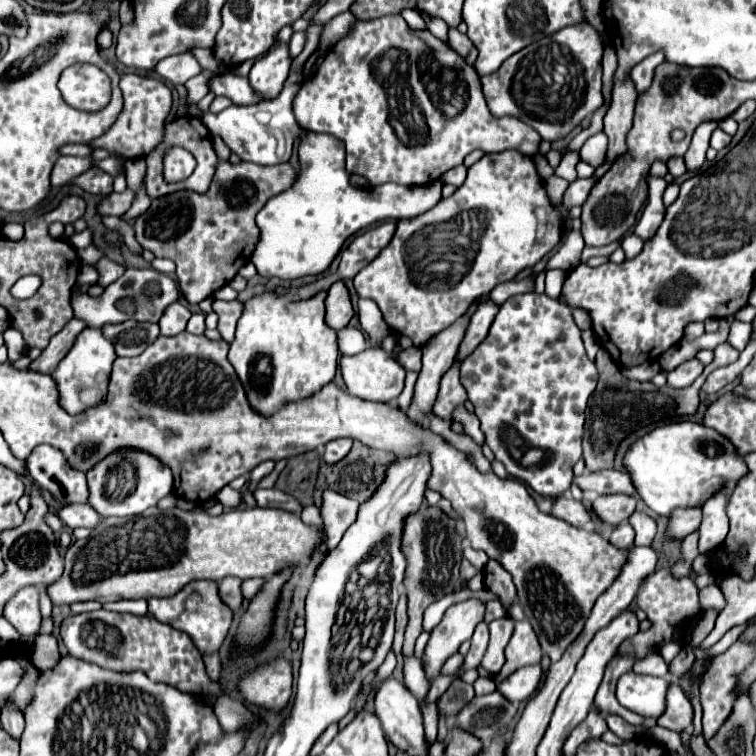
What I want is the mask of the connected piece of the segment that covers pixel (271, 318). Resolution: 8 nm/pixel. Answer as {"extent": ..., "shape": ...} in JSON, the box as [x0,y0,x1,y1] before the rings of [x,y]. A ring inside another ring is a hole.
{"extent":[228,291,338,417],"shape":[[[326,291],[306,301],[288,301],[280,293],[262,293],[244,305],[228,361],[244,385],[250,405],[262,417],[274,415],[286,403],[314,395],[334,379],[338,345],[336,331],[324,321],[324,297]]]}

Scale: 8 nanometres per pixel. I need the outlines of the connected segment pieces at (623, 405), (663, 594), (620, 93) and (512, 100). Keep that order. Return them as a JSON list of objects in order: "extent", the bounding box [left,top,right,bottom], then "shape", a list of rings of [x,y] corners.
[{"extent":[582,343,738,471],"shape":[[[722,343],[714,349],[714,361],[706,365],[704,373],[686,389],[674,389],[674,387],[656,387],[654,383],[638,383],[638,381],[628,381],[618,373],[616,363],[606,351],[598,351],[596,355],[596,367],[600,373],[598,387],[594,389],[588,409],[586,409],[586,433],[582,441],[584,449],[584,461],[588,471],[598,471],[598,469],[610,469],[614,451],[618,443],[630,435],[632,431],[650,425],[650,423],[660,423],[660,421],[670,421],[680,415],[692,415],[698,409],[698,391],[702,383],[706,381],[708,373],[712,373],[718,367],[724,367],[728,363],[734,363],[738,359],[738,351],[730,347],[730,343]]]},{"extent":[620,569,700,659],"shape":[[[660,569],[654,571],[650,577],[646,577],[646,581],[642,583],[636,603],[642,611],[646,611],[648,619],[652,621],[652,627],[648,631],[640,631],[634,637],[626,639],[620,645],[620,653],[632,653],[636,655],[636,659],[642,659],[646,653],[650,651],[660,651],[660,647],[668,641],[676,641],[682,639],[682,629],[680,629],[680,621],[684,619],[692,619],[700,613],[700,605],[698,605],[698,589],[694,585],[694,581],[690,577],[684,579],[674,579],[670,575],[668,569]]]},{"extent":[594,77,636,179],"shape":[[[626,77],[626,81],[620,83],[614,87],[612,105],[604,117],[604,133],[608,137],[608,149],[606,149],[606,161],[602,163],[602,167],[596,167],[594,171],[596,179],[600,179],[616,161],[616,157],[620,157],[626,151],[626,133],[630,131],[632,125],[636,89],[630,77]]]},{"extent":[480,23,604,141],"shape":[[[588,23],[570,25],[566,29],[560,29],[554,35],[548,35],[526,49],[518,51],[510,59],[502,63],[502,69],[492,73],[490,77],[480,77],[482,91],[488,103],[488,109],[494,117],[516,117],[536,129],[544,141],[556,141],[566,137],[574,127],[580,125],[580,121],[588,115],[592,115],[602,105],[602,51],[604,51],[604,39],[596,29],[592,29]]]}]

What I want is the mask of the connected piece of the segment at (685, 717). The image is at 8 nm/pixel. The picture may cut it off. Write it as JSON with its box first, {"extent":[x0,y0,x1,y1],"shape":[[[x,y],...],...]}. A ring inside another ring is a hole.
{"extent":[658,683,692,733],"shape":[[[670,683],[670,689],[666,691],[666,709],[662,717],[658,717],[658,725],[676,733],[690,729],[692,725],[692,705],[676,683]]]}

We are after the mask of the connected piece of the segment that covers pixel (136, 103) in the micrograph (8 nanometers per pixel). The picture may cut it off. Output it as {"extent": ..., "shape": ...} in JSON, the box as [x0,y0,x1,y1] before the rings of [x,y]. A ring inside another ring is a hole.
{"extent":[90,73,172,159],"shape":[[[126,73],[120,77],[120,89],[124,95],[124,107],[118,121],[102,135],[90,141],[90,147],[102,147],[124,159],[140,159],[152,153],[164,141],[164,125],[172,107],[172,93],[160,81],[152,77],[142,77],[136,73]]]}

